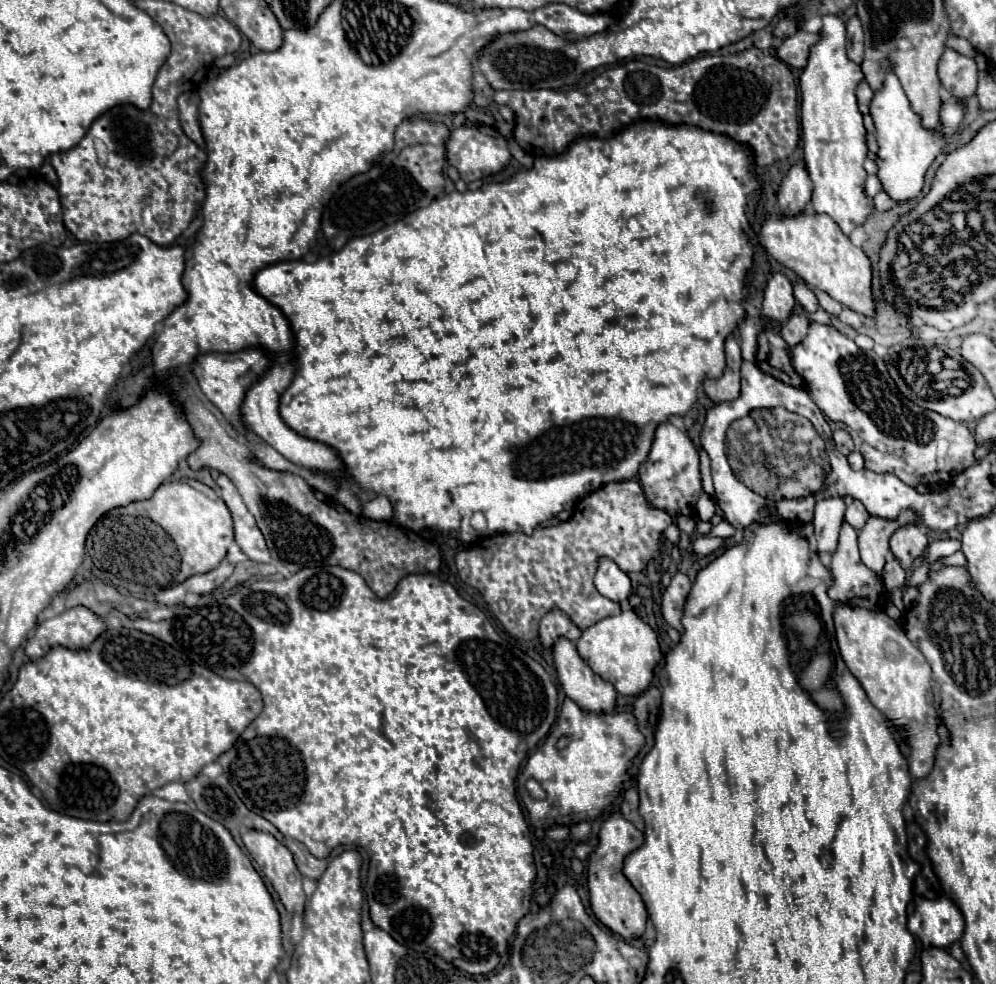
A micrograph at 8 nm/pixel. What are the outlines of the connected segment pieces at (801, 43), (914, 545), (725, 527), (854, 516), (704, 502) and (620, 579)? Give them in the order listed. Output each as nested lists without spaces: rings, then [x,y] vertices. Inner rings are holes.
[[[797,30],[795,34],[781,40],[781,44],[775,50],[777,58],[783,60],[787,66],[803,70],[807,66],[809,48],[815,46],[817,40],[819,40],[817,32],[811,34],[811,32],[805,32],[805,30]]]
[[[913,524],[899,528],[891,536],[891,552],[899,560],[903,570],[911,570],[913,562],[927,550],[927,546],[929,546],[929,542],[927,542],[925,532]]]
[[[723,520],[721,524],[717,524],[717,526],[713,526],[713,530],[707,534],[707,536],[721,536],[721,538],[729,538],[729,536],[733,536],[737,530],[735,530],[735,526],[733,524],[729,524],[727,520]]]
[[[847,500],[847,512],[845,512],[845,522],[851,524],[855,530],[861,530],[869,518],[869,512],[859,500]]]
[[[701,494],[701,498],[697,500],[697,512],[699,512],[699,518],[701,518],[703,522],[709,522],[709,520],[713,518],[715,510],[717,510],[715,500],[713,500],[709,494]]]
[[[601,558],[597,574],[595,574],[595,586],[597,590],[613,600],[613,602],[625,602],[631,594],[631,580],[629,576],[611,560]]]

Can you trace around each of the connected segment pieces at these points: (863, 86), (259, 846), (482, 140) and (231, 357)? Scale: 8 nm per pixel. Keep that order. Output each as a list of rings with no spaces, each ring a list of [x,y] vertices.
[[[863,80],[861,84],[859,84],[859,88],[857,88],[857,100],[859,100],[859,110],[863,112],[863,114],[867,114],[869,112],[869,104],[871,104],[871,100],[873,100],[873,90],[869,88],[869,84]]]
[[[243,832],[243,844],[247,852],[253,856],[253,860],[259,864],[263,876],[271,882],[271,890],[277,894],[279,902],[285,906],[289,914],[303,914],[303,904],[305,904],[305,894],[301,888],[301,874],[293,862],[293,856],[285,844],[275,840],[271,834],[265,832]]]
[[[459,126],[451,132],[449,142],[447,142],[447,160],[451,166],[459,170],[465,182],[473,182],[473,180],[479,180],[483,176],[503,170],[509,158],[511,154],[507,148],[507,140],[491,126]]]
[[[255,348],[255,350],[241,350],[241,352],[237,352],[237,354],[217,354],[217,352],[211,352],[211,354],[205,354],[205,356],[199,356],[199,358],[197,358],[197,362],[195,362],[195,366],[193,366],[193,374],[195,374],[195,378],[197,378],[197,382],[199,382],[201,390],[203,390],[203,394],[207,396],[207,400],[209,400],[211,404],[215,404],[215,406],[221,410],[221,414],[225,416],[225,420],[229,420],[229,422],[233,424],[233,428],[235,428],[239,434],[243,434],[249,442],[253,442],[253,444],[257,446],[257,450],[259,450],[257,462],[259,462],[259,464],[265,464],[267,468],[273,468],[273,470],[295,472],[295,474],[303,476],[303,478],[305,478],[311,486],[315,486],[317,490],[321,490],[321,492],[325,492],[325,494],[333,494],[333,492],[335,492],[335,486],[337,486],[335,480],[331,480],[331,478],[327,478],[327,476],[323,476],[323,474],[315,474],[315,472],[309,472],[309,470],[303,470],[303,468],[293,466],[293,464],[287,462],[281,454],[271,452],[271,448],[269,448],[265,442],[261,442],[255,434],[251,434],[249,430],[245,430],[245,426],[239,422],[239,420],[241,420],[241,416],[239,416],[239,406],[241,406],[241,402],[243,402],[245,390],[265,372],[267,366],[269,366],[269,360],[267,360],[265,352],[261,352],[259,348]]]

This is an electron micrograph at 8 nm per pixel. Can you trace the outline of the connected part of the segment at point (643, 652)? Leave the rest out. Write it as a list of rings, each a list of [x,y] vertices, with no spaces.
[[[633,610],[609,616],[589,626],[577,640],[577,652],[595,674],[599,674],[603,680],[609,680],[617,692],[625,696],[645,692],[653,680],[655,666],[663,658],[655,630],[645,624]]]

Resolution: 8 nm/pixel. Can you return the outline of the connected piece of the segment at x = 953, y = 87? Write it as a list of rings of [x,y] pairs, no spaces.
[[[945,48],[941,60],[939,60],[939,80],[943,88],[959,98],[959,100],[971,100],[977,90],[977,66],[971,58],[957,54],[951,48]]]

